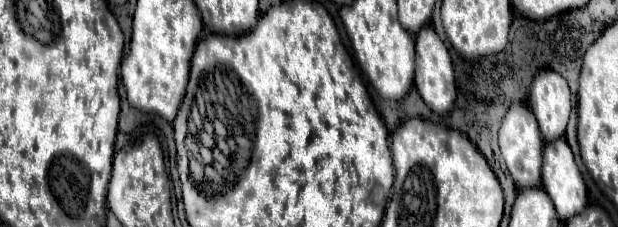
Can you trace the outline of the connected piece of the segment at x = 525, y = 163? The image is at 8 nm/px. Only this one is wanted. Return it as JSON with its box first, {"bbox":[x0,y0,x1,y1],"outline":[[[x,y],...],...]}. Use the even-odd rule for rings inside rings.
{"bbox":[498,103,544,189],"outline":[[[512,103],[504,121],[502,121],[502,127],[500,127],[500,133],[498,133],[498,141],[500,141],[500,153],[508,165],[508,171],[510,175],[514,177],[514,183],[518,189],[524,189],[524,187],[534,187],[534,185],[542,185],[542,179],[540,179],[540,167],[542,167],[542,147],[544,147],[544,141],[542,141],[542,133],[538,129],[538,121],[532,113],[532,109],[524,103]]]}

